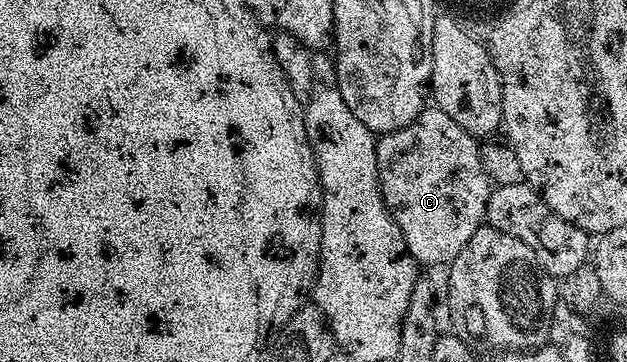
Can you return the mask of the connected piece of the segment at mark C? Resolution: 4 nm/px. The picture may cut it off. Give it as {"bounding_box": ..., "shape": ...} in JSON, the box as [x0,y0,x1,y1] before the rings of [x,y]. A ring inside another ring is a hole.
{"bounding_box":[377,106,491,266],"shape":[[[425,106],[409,125],[382,135],[377,140],[377,177],[381,183],[381,196],[385,200],[385,205],[389,207],[389,212],[395,218],[399,230],[403,230],[403,238],[407,242],[407,250],[417,261],[418,265],[442,264],[442,266],[448,266],[452,264],[454,258],[459,254],[459,250],[463,250],[463,246],[467,246],[467,241],[470,240],[471,234],[475,234],[475,230],[479,230],[486,223],[485,211],[489,201],[491,181],[483,170],[478,137],[467,134],[467,130],[463,130],[463,126],[459,126],[459,122],[455,122],[452,118],[447,118],[447,114],[443,114],[443,110],[439,107]]]}

